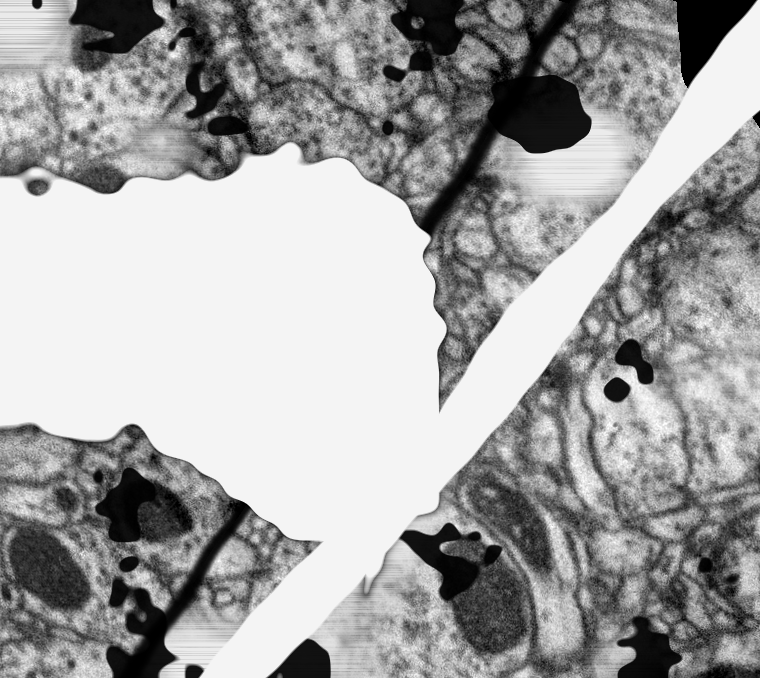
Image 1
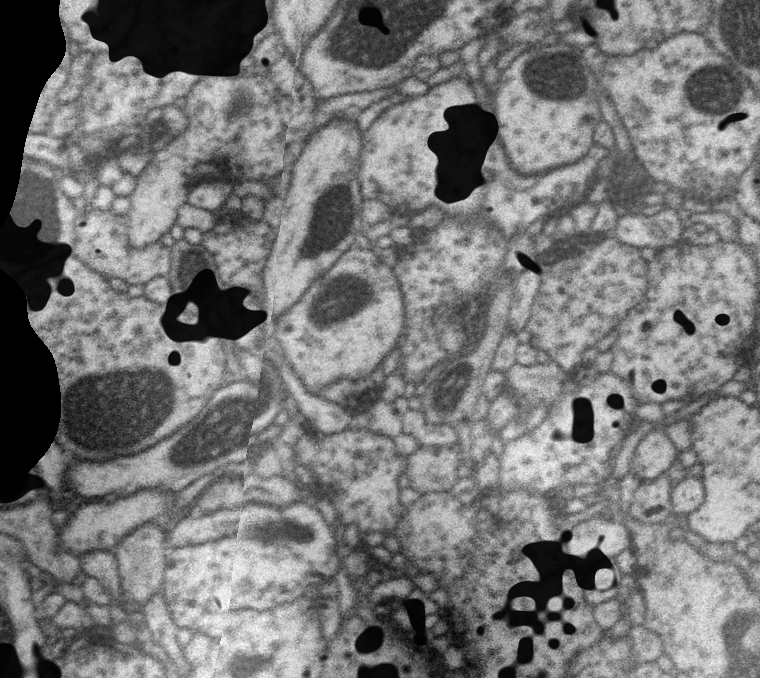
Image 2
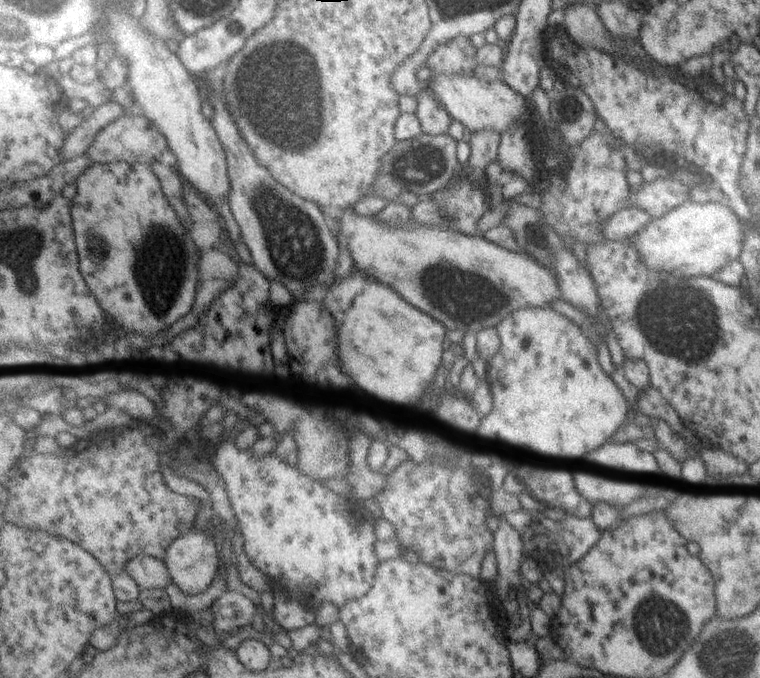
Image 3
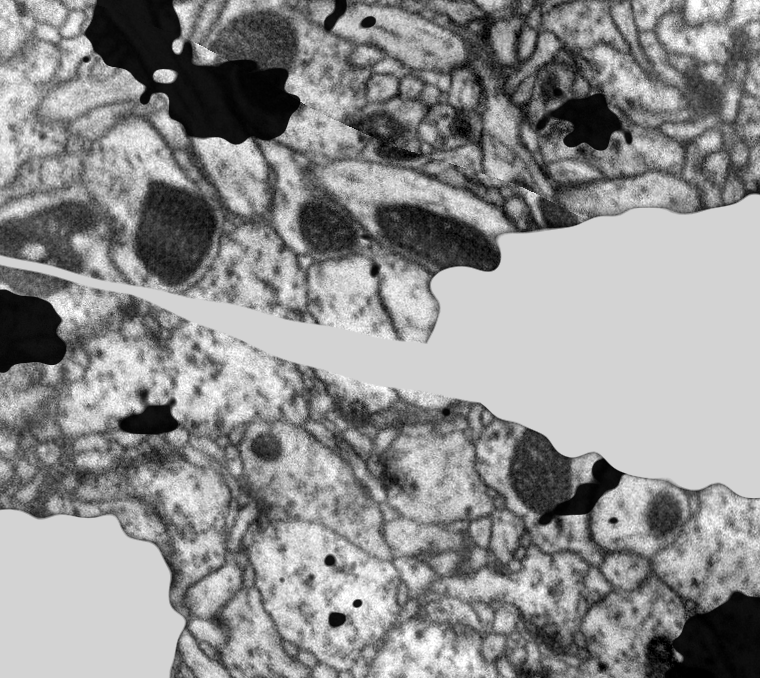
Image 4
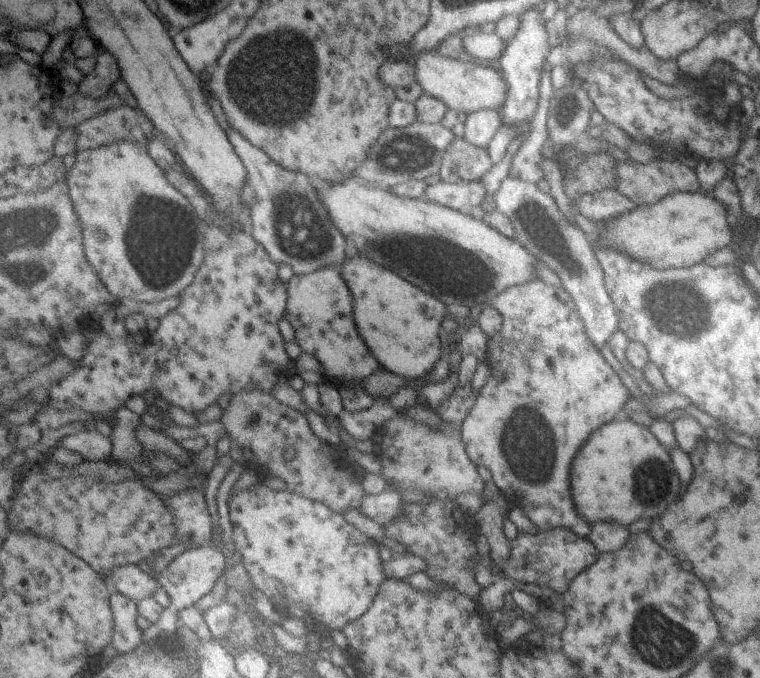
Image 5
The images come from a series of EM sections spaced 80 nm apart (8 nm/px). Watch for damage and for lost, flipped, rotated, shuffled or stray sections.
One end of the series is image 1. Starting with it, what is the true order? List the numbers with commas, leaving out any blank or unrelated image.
1, 2, 3, 5, 4

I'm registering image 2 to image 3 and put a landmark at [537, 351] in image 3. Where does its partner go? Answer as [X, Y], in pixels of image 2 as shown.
[393, 166]

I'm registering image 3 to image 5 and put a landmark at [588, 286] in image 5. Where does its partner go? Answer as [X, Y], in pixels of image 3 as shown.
[585, 304]

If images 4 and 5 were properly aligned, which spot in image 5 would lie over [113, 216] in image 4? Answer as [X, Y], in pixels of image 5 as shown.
[95, 215]

